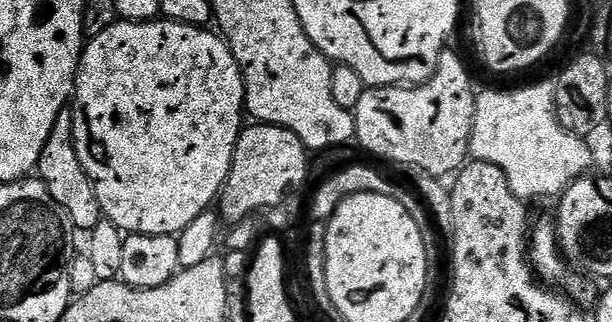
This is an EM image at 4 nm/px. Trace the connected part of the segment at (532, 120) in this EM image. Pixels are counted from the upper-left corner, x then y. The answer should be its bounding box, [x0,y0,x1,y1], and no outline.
[469,82,593,200]

